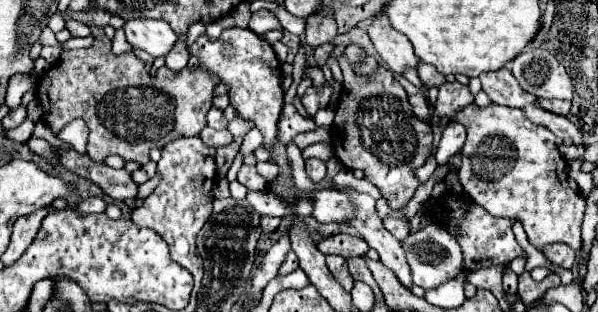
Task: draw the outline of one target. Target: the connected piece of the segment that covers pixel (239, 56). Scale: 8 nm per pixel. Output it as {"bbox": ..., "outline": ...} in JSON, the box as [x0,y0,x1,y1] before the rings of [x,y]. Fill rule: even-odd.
{"bbox":[189,28,299,206],"outline":[[[227,28],[223,30],[221,38],[217,42],[209,42],[207,36],[203,34],[191,48],[189,52],[193,56],[199,58],[199,64],[203,66],[203,70],[213,72],[221,84],[229,86],[229,100],[231,106],[237,112],[237,118],[243,118],[247,122],[253,122],[253,126],[263,134],[263,148],[267,148],[271,152],[271,162],[279,168],[279,176],[275,182],[269,184],[269,188],[277,194],[277,198],[287,204],[287,206],[295,206],[299,196],[295,196],[295,192],[299,192],[293,184],[291,184],[291,164],[287,160],[287,152],[285,152],[285,144],[279,140],[279,118],[281,118],[281,110],[283,110],[283,88],[281,88],[281,78],[283,78],[283,70],[281,64],[271,48],[271,44],[263,38],[259,38],[255,32],[245,30],[245,28]]]}

